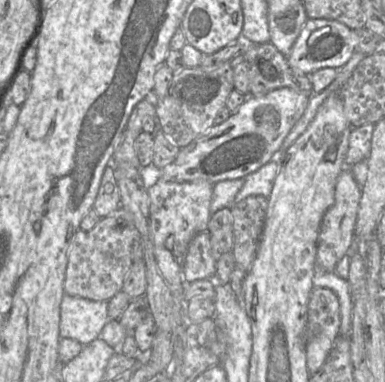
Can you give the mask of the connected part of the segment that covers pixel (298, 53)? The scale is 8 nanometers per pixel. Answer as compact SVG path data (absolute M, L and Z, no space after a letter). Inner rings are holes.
M308 18L294 42L287 60L293 70L305 75L310 75L325 67L340 69L351 58L357 45L356 30L335 20Z

